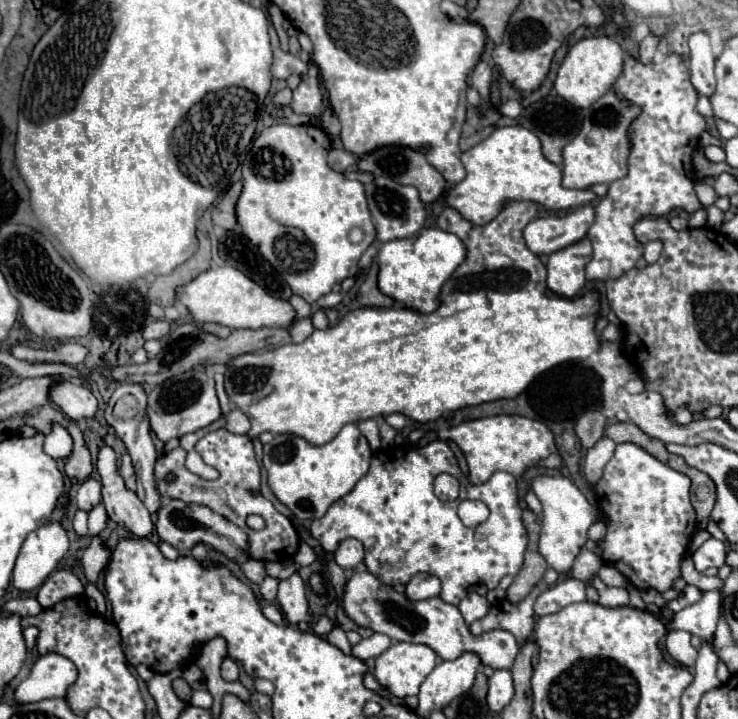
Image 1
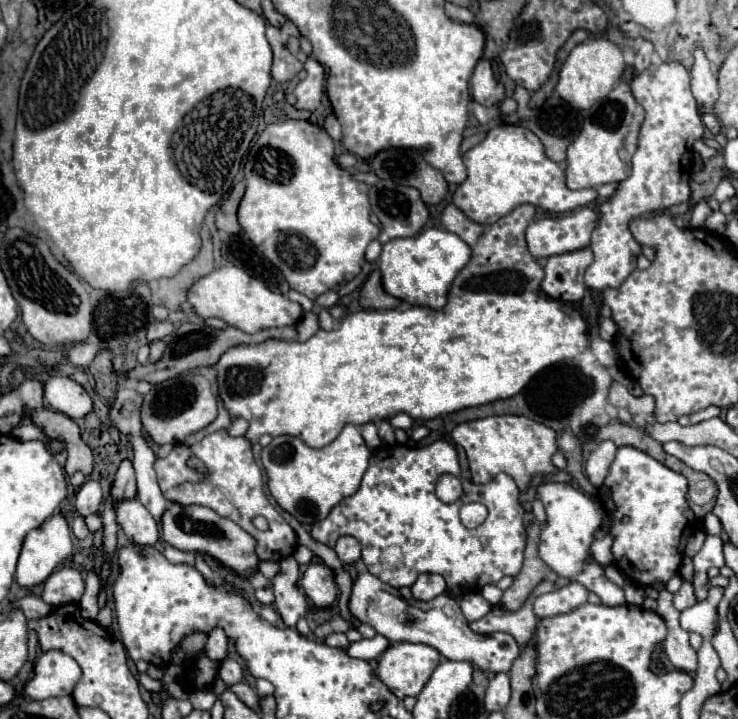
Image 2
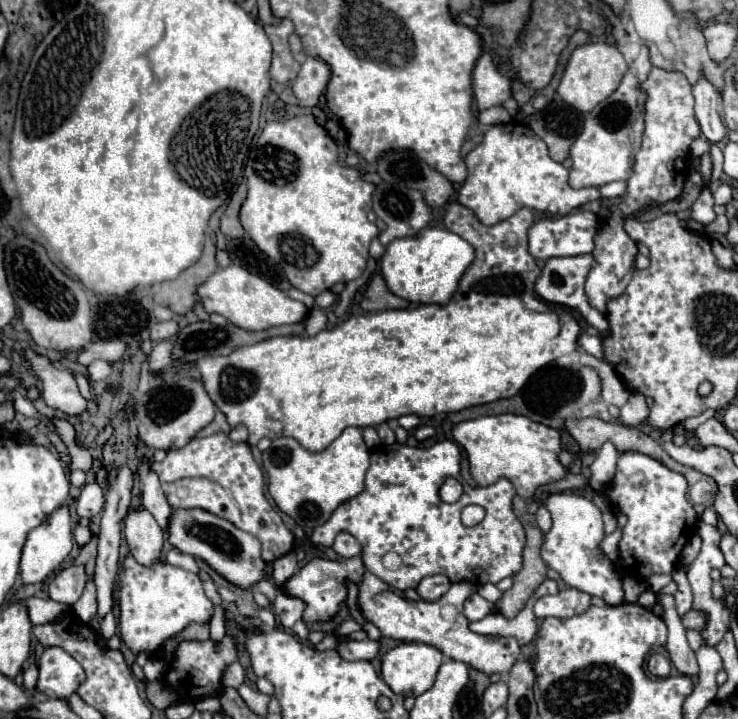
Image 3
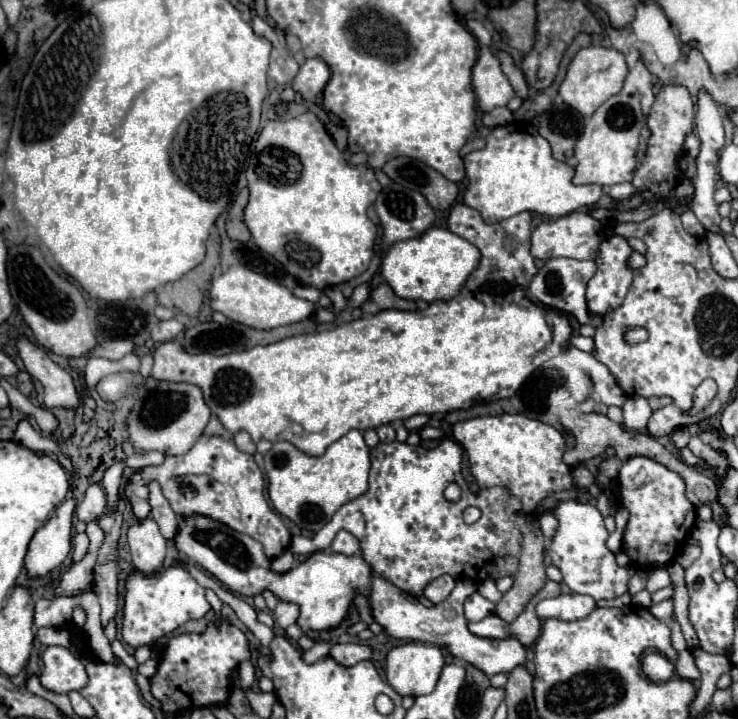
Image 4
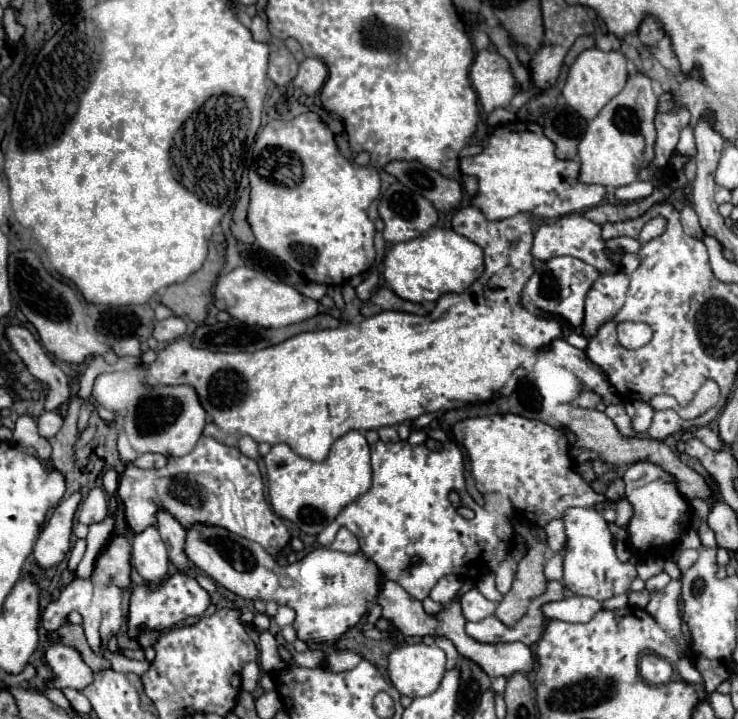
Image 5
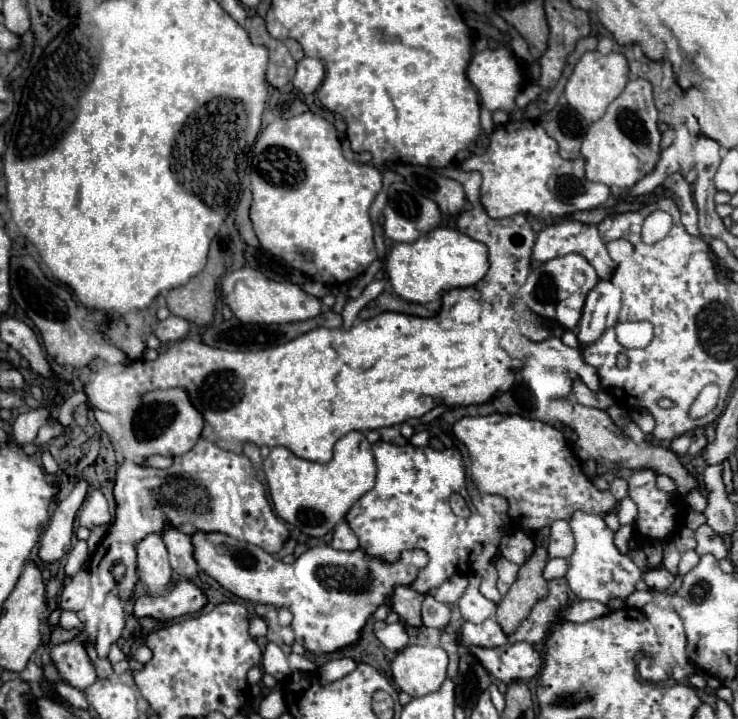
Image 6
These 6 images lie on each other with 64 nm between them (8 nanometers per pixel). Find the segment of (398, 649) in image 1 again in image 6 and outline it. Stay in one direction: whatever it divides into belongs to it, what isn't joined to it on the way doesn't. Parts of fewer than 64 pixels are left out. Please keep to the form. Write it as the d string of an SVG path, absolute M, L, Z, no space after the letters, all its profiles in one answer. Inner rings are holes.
M406 646L392 660L392 680L396 686L416 696L436 692L446 678L448 656L440 646Z

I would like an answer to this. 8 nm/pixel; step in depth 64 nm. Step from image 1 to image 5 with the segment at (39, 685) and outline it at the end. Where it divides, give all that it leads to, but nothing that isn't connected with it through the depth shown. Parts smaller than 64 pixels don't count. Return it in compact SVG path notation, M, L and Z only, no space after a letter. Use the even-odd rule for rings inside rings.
M52 644L46 650L46 662L52 670L48 688L84 690L92 682L92 670L82 662L80 654L64 644Z

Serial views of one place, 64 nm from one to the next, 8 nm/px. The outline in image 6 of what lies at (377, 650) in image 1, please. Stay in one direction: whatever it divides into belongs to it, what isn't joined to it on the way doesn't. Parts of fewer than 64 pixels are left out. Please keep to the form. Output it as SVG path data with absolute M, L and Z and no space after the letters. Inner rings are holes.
M334 658L334 660L328 660L318 670L318 680L322 684L328 684L328 682L334 682L334 680L350 674L354 668L356 668L356 662L352 658Z

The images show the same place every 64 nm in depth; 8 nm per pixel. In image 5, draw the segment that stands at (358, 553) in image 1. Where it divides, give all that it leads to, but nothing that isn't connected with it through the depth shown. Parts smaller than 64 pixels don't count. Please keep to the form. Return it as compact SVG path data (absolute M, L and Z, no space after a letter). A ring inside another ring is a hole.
M340 528L340 530L338 530L336 540L332 542L330 548L332 548L332 550L346 552L346 554L356 554L356 552L360 552L360 546L358 546L356 536L354 536L350 530L346 530L346 528Z

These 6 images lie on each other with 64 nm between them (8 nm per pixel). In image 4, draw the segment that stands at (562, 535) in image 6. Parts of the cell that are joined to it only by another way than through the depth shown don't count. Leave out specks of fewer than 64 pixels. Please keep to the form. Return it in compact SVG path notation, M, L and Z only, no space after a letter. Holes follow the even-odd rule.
M544 512L538 520L540 520L540 530L542 530L542 534L544 534L546 538L552 538L554 532L556 532L556 526L558 526L554 514L552 514L552 512Z

